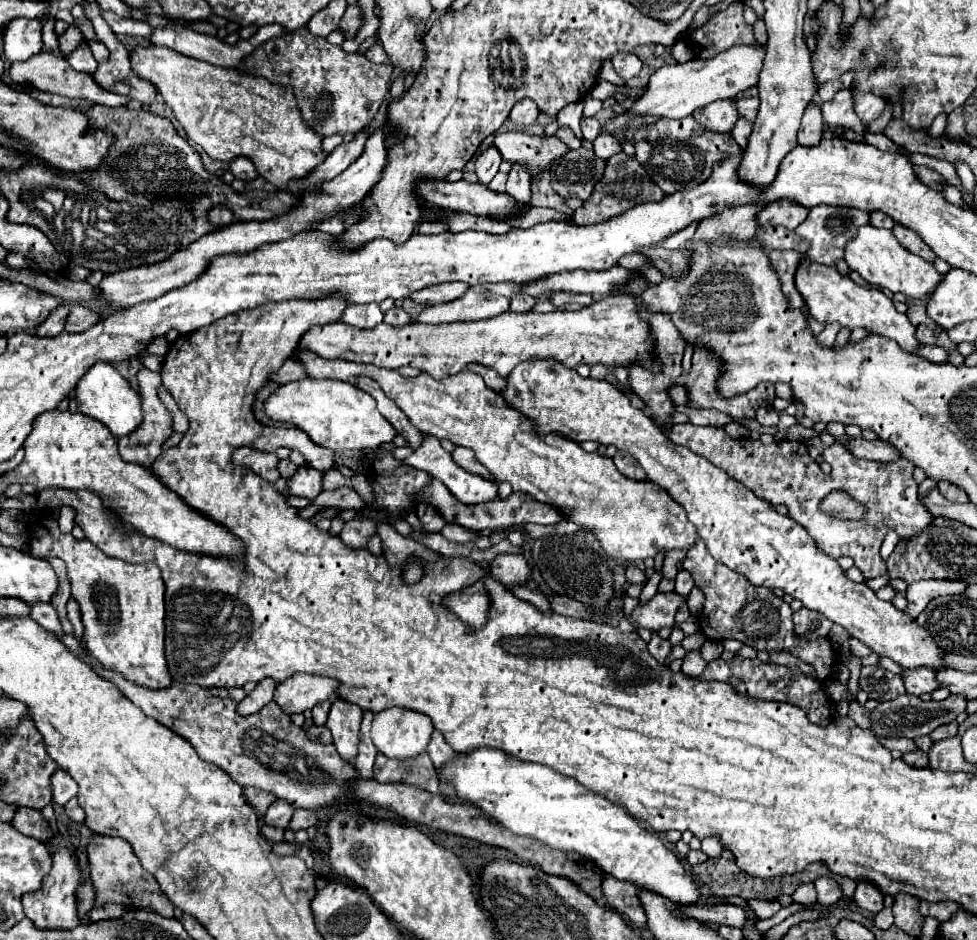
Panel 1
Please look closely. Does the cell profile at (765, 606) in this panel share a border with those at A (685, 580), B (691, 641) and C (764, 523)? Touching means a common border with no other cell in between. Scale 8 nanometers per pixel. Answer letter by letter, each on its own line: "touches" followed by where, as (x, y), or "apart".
A: touches (690, 575)
B: touches (703, 634)
C: touches (730, 568)

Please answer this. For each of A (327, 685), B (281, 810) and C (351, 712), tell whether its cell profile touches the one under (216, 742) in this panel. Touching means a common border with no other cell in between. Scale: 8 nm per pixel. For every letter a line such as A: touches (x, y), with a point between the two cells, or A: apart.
A: touches (280, 707)
B: touches (287, 802)
C: touches (340, 754)

